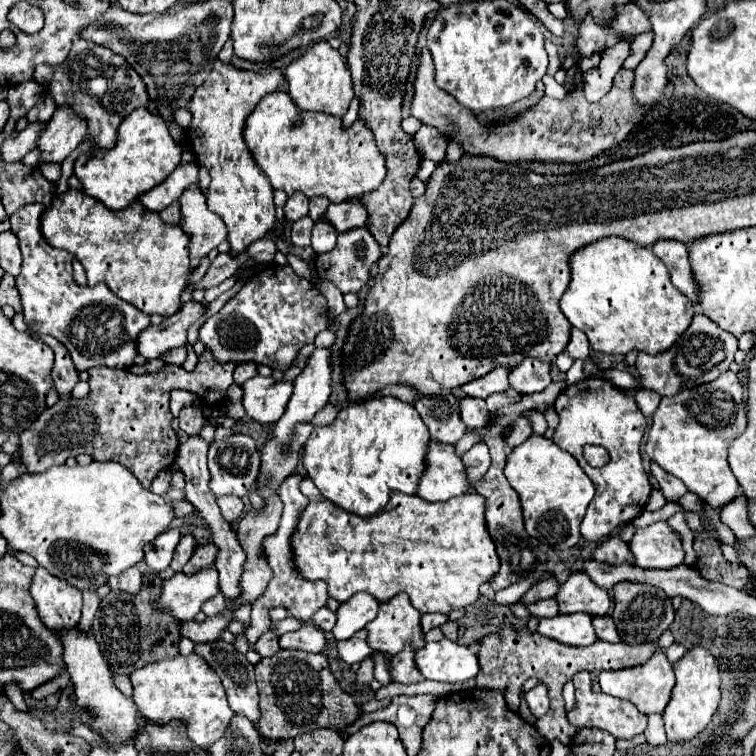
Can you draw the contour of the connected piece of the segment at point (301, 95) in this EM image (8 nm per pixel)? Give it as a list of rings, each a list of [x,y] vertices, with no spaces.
[[[320,40],[312,44],[302,56],[290,62],[286,68],[286,80],[288,80],[288,94],[302,110],[322,110],[326,114],[344,116],[352,98],[352,74],[338,50],[334,50],[326,40]]]

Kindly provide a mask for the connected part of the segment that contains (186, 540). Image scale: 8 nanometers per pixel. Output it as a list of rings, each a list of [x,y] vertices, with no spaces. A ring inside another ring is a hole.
[[[190,534],[182,536],[180,544],[176,546],[174,560],[172,560],[172,564],[170,564],[170,566],[172,566],[176,572],[180,572],[180,570],[182,570],[182,566],[190,560],[190,556],[192,556],[194,548],[196,548],[196,540],[194,540],[194,536],[190,536]]]

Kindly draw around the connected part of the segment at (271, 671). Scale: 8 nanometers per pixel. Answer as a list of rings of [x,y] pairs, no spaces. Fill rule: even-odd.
[[[278,650],[270,658],[262,658],[256,664],[256,684],[260,690],[260,706],[264,716],[256,730],[262,736],[276,740],[294,738],[316,728],[342,728],[360,716],[358,706],[352,698],[346,698],[346,692],[334,680],[334,674],[328,668],[326,654],[302,652],[302,650]],[[336,692],[336,700],[324,700],[326,694]]]

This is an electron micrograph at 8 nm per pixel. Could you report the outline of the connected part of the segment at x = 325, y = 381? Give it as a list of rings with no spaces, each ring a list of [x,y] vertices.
[[[316,348],[310,354],[308,364],[304,366],[304,370],[294,380],[294,392],[290,396],[290,402],[286,406],[284,416],[274,424],[274,438],[280,442],[284,454],[290,450],[290,440],[294,436],[296,424],[312,422],[312,418],[316,416],[316,412],[326,406],[328,396],[330,396],[330,350],[328,348]]]

